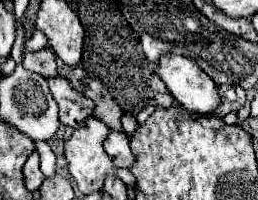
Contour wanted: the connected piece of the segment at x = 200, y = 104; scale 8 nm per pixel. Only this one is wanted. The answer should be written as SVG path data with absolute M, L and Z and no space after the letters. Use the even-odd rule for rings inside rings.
M162 56L156 74L166 82L168 92L188 110L210 114L218 108L220 96L218 86L212 82L204 70L196 66L194 60L186 56Z

